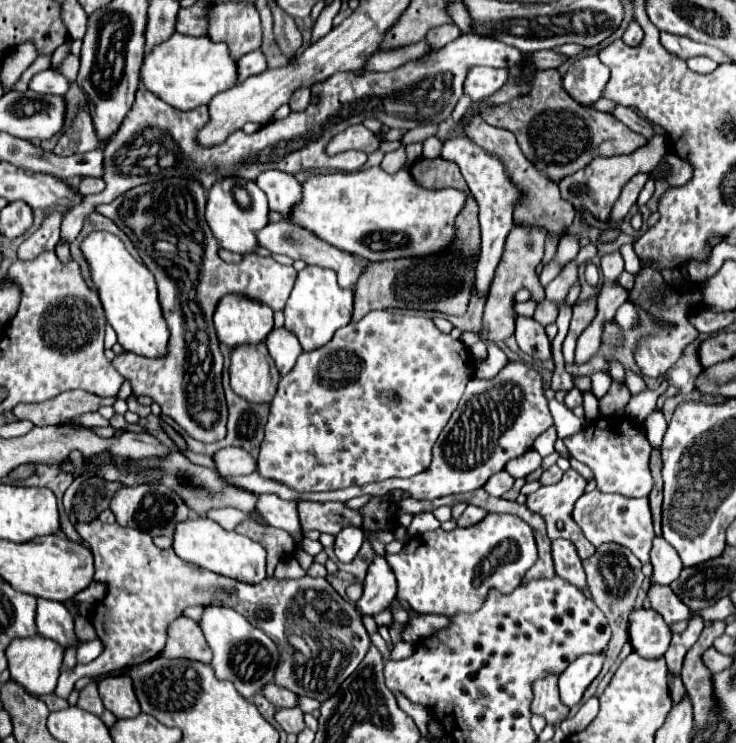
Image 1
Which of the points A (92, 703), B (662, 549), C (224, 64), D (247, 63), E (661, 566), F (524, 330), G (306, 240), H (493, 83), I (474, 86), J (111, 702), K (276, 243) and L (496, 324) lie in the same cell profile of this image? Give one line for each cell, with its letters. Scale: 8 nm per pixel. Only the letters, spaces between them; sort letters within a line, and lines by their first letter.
A
B E
C
D
F
G K
H I
J
L

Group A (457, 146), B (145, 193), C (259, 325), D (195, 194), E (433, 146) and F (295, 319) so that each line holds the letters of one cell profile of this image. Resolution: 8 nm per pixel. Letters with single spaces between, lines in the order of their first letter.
A
B D
C
E
F

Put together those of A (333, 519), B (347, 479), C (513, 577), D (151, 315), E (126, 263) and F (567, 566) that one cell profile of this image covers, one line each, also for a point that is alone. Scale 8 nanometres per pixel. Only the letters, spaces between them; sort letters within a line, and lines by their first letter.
A
B
C
D E
F

